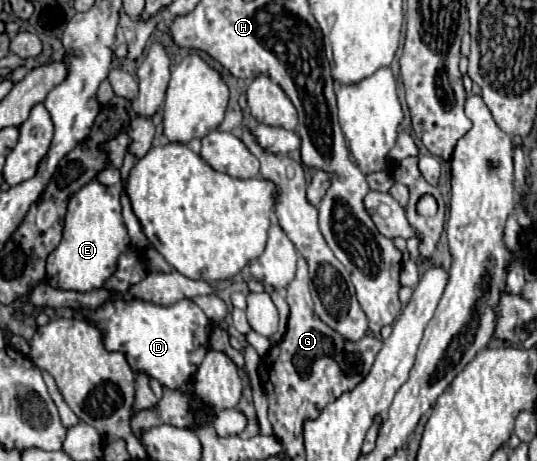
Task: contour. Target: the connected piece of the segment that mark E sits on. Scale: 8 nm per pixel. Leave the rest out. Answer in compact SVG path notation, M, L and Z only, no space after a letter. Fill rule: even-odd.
M92 180L70 198L62 242L46 260L46 282L52 288L78 292L102 288L104 282L116 272L118 256L128 250L128 246L130 238L122 220L120 190Z

